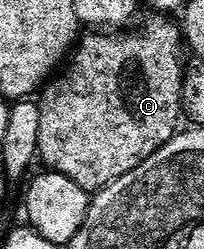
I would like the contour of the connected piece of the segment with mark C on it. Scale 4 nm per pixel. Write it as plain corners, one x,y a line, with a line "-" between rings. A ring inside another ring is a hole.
153,18
157,19
151,20
142,31
130,30
128,33
89,33
87,37
85,35
84,38
76,44
75,50
68,60
67,66
69,65
69,68
63,73
61,71
60,74
40,92
39,106
41,112
39,113
39,149
37,150
40,162
42,164
45,162
46,164
44,166
48,168
48,170
58,171
60,175
71,177
71,181
75,181
75,185
79,185
87,192
96,193
102,191
104,187
111,185
119,177
131,173
131,169
143,165
143,161
147,161
147,157
151,157
151,153
155,153
163,145
167,145
167,141
171,141
173,136
178,134
179,126
177,127
177,118
180,120
183,115
181,90
183,89
183,81
185,80
183,59
181,63
180,55
181,47
183,51
181,28
174,20
173,23
169,20
172,18

